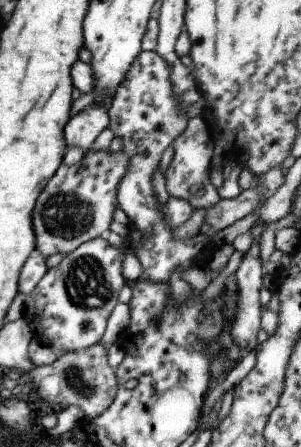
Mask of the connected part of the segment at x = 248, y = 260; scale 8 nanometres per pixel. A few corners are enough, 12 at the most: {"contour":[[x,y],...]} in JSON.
{"contour":[[257,220],[234,276],[236,316],[232,340],[247,354],[258,344],[261,328],[260,290],[263,271]]}

